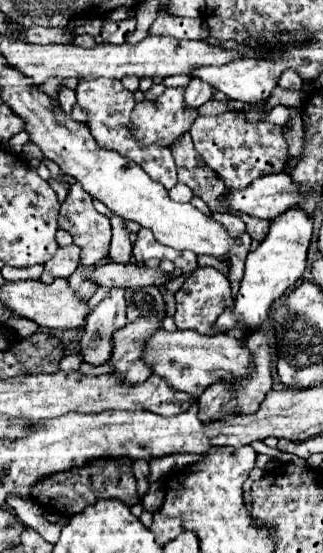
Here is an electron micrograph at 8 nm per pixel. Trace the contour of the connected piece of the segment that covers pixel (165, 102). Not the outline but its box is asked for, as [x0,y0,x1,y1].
[130,86,198,148]

